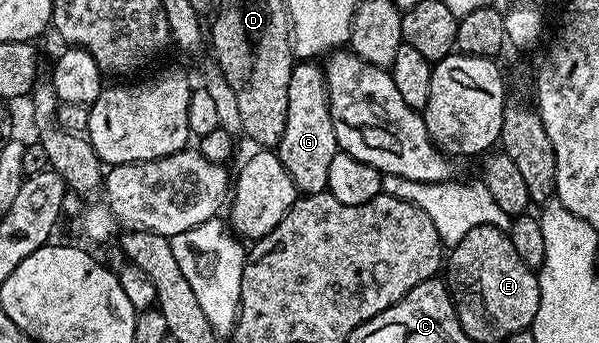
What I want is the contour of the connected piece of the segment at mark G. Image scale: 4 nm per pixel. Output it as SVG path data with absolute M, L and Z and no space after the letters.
M303 59L292 64L289 75L289 115L285 119L285 135L277 152L285 171L293 179L300 194L322 193L329 183L329 163L333 163L339 144L327 102L327 78L318 64Z

